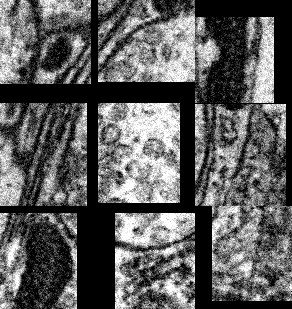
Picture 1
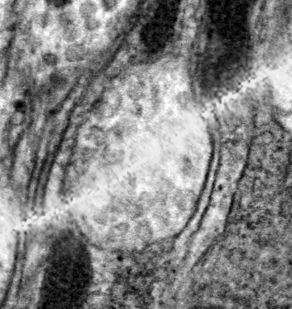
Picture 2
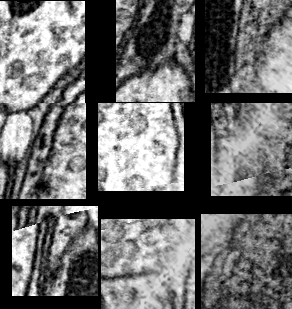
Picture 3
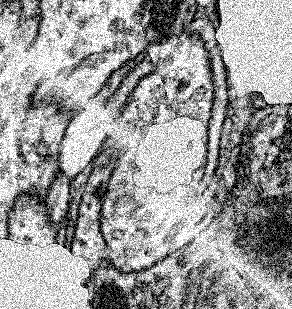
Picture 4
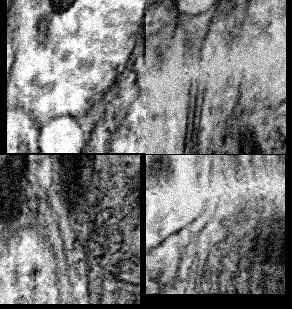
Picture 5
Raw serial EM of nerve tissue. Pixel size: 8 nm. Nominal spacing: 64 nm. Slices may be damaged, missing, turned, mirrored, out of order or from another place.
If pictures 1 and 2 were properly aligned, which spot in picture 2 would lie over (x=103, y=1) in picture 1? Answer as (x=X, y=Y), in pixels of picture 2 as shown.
(x=90, y=34)

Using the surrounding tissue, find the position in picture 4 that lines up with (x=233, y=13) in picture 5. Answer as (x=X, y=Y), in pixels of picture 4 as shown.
(x=110, y=165)

